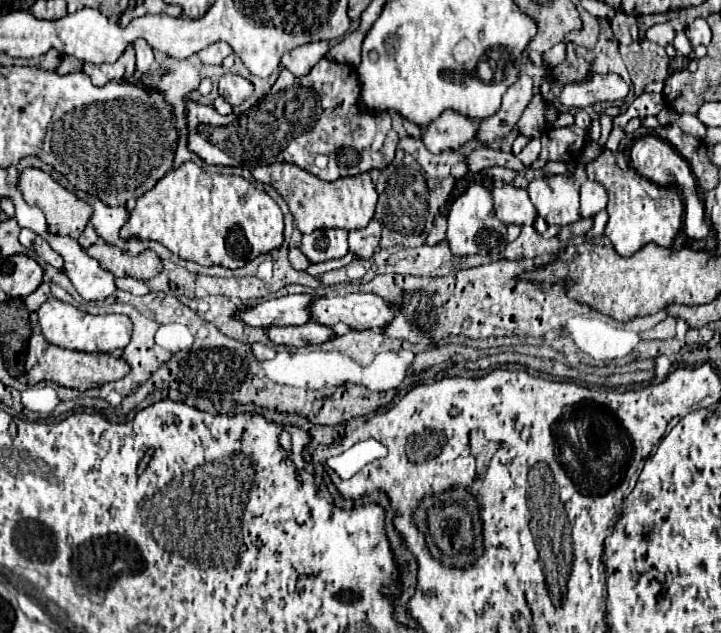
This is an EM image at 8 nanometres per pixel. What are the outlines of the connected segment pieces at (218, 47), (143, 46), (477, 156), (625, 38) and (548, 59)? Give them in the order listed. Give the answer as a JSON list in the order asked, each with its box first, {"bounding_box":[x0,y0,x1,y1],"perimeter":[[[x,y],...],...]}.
[{"bounding_box":[199,43,231,65],"perimeter":[[[215,43],[215,45],[209,45],[207,49],[203,49],[203,51],[199,51],[199,59],[203,61],[203,63],[215,63],[215,65],[219,65],[227,55],[231,55],[231,47],[227,45],[227,43]]]},{"bounding_box":[133,39,155,75],"perimeter":[[[137,39],[133,43],[133,47],[135,47],[135,53],[137,53],[137,71],[147,75],[151,71],[151,67],[153,67],[153,61],[155,61],[153,59],[153,51],[143,39]]]},{"bounding_box":[467,147,525,173],"perimeter":[[[479,147],[475,151],[471,151],[471,155],[467,157],[467,167],[469,171],[477,173],[479,169],[487,169],[493,165],[501,165],[501,167],[509,167],[515,171],[523,171],[525,167],[521,165],[521,161],[513,155],[513,153],[503,153],[503,151],[495,151],[491,147]]]},{"bounding_box":[611,13,637,45],"perimeter":[[[619,13],[611,19],[611,27],[613,27],[613,33],[617,37],[619,43],[623,45],[629,45],[637,39],[637,27],[635,27],[635,17],[633,15],[625,15],[625,13]]]},{"bounding_box":[543,43,565,69],"perimeter":[[[559,43],[559,45],[551,47],[547,53],[543,53],[543,63],[551,69],[557,67],[559,63],[563,63],[563,59],[565,59],[565,43]]]}]

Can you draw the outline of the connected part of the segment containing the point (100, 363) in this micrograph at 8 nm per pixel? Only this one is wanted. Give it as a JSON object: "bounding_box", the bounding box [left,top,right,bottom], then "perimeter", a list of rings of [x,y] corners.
{"bounding_box":[25,333,131,391],"perimeter":[[[33,333],[29,339],[29,349],[27,349],[27,361],[25,361],[25,371],[29,377],[29,385],[35,385],[39,381],[53,381],[63,387],[87,391],[91,387],[101,387],[109,381],[123,379],[131,367],[121,359],[113,357],[109,353],[79,353],[79,351],[69,351],[59,345],[47,343],[43,333]]]}

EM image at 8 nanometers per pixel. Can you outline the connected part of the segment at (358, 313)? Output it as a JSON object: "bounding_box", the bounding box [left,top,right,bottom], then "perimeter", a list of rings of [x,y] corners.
{"bounding_box":[311,293,395,329],"perimeter":[[[351,293],[347,297],[319,297],[311,307],[313,319],[323,325],[345,323],[351,329],[383,329],[395,319],[395,305],[375,293]]]}

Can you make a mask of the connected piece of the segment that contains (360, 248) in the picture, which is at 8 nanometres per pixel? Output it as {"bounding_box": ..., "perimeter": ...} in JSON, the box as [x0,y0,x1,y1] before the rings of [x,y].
{"bounding_box":[349,221,381,259],"perimeter":[[[371,221],[367,227],[349,233],[349,251],[353,251],[361,259],[371,259],[381,241],[381,225],[379,221]]]}

